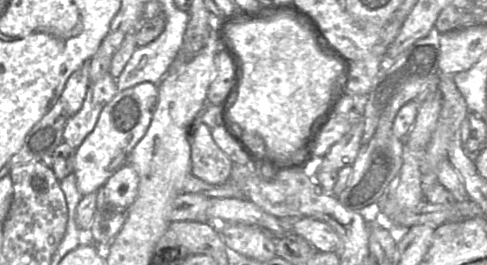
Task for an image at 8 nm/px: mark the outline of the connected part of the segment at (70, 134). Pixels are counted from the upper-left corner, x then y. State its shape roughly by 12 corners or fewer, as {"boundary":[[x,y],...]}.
{"boundary":[[109,72],[90,83],[63,142],[78,149],[117,92]]}

